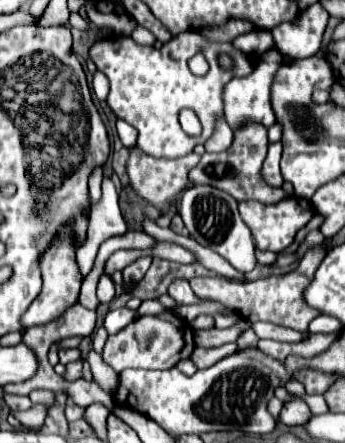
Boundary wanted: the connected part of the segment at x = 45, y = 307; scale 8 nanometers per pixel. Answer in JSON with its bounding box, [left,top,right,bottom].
[21,231,81,329]

